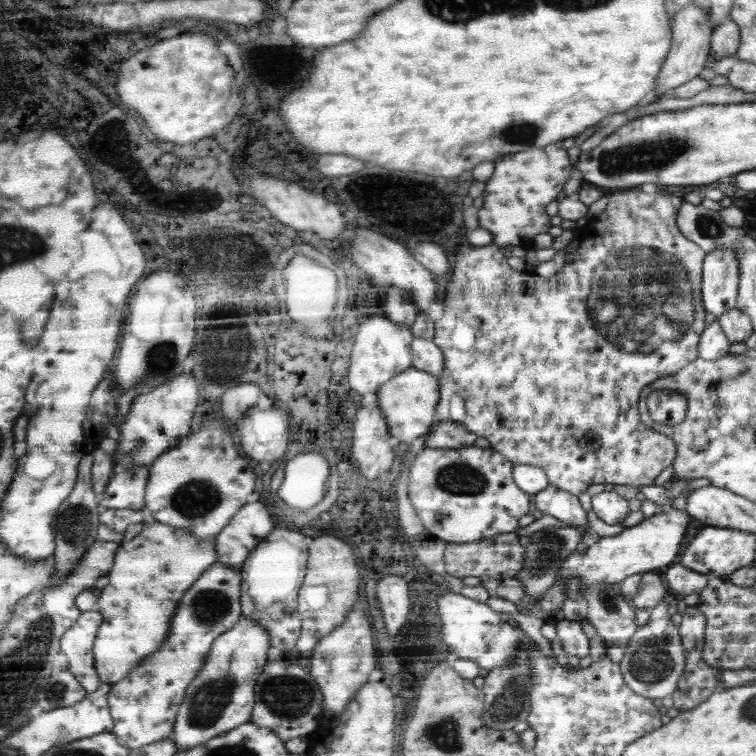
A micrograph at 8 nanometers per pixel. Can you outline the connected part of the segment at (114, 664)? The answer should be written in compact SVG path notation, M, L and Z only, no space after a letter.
M158 521L144 523L142 531L136 537L129 542L119 543L109 572L110 583L102 590L97 604L97 609L105 616L95 643L97 670L103 683L112 686L126 679L130 672L167 643L178 602L194 581L200 578L200 574L219 559L215 544L215 539L202 541L190 529Z

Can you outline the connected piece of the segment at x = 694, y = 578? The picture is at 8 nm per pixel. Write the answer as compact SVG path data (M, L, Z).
M678 562L670 565L662 578L672 598L699 593L709 580L705 574L696 572Z

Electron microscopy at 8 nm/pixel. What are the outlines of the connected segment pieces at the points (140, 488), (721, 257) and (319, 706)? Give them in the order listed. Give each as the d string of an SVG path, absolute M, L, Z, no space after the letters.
M136 465L130 471L116 469L108 482L106 492L101 497L103 509L128 508L140 511L145 509L144 495L148 473L149 468L144 465Z
M716 247L703 262L702 304L716 320L736 307L740 263L734 249Z
M284 658L281 660L278 660L278 662L270 662L267 664L267 667L263 670L264 676L260 676L260 684L256 684L256 692L258 692L258 696L255 697L255 708L254 713L251 715L251 721L254 722L254 724L261 725L264 728L270 728L272 729L272 732L278 733L278 735L285 741L287 740L294 740L294 738L310 738L314 736L316 728L318 726L318 721L316 721L316 717L323 712L323 692L322 689L319 687L318 681L310 676L306 670L302 670L301 666L296 666L296 660L292 663L284 662Z

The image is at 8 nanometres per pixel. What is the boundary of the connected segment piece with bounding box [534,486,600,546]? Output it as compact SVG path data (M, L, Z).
M548 486L546 490L540 491L534 496L534 506L543 514L550 514L554 518L558 518L569 526L584 526L587 531L583 536L583 541L592 546L599 542L600 536L588 526L587 512L584 511L578 495L566 492L564 489L558 489L555 486Z

